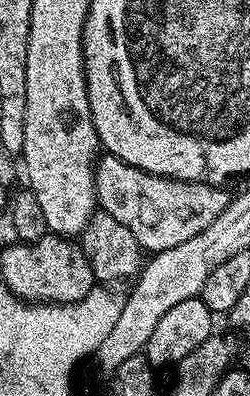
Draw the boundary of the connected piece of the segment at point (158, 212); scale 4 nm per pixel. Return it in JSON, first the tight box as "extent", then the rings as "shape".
{"extent":[94,154,232,253],"shape":[[[103,154],[99,158],[94,165],[94,180],[98,207],[125,225],[146,253],[172,249],[172,245],[180,245],[196,237],[196,233],[204,233],[204,229],[224,213],[232,198],[226,187],[166,179],[163,175],[136,169],[136,165],[128,165],[115,155]]]}

